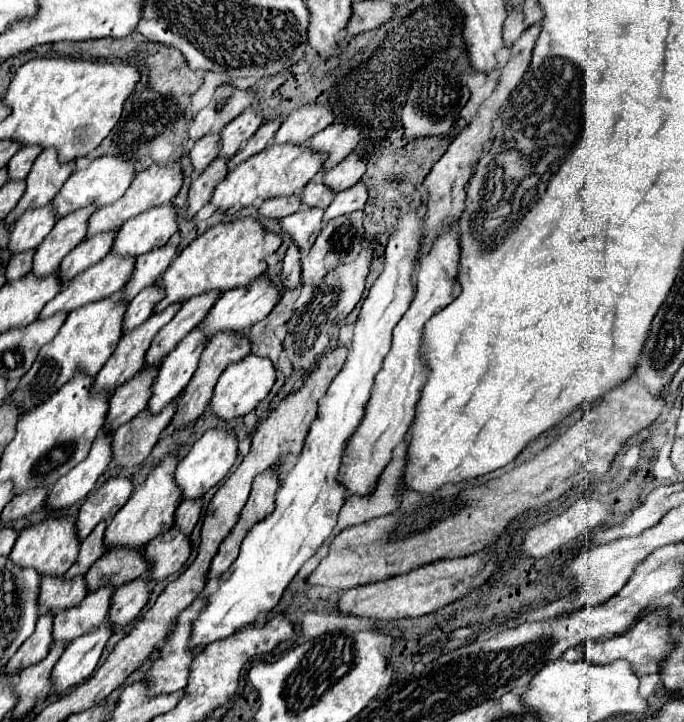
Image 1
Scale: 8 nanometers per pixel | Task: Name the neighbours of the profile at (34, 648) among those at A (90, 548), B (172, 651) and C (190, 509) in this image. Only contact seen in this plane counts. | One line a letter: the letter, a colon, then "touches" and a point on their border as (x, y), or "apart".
A: apart
B: apart
C: apart

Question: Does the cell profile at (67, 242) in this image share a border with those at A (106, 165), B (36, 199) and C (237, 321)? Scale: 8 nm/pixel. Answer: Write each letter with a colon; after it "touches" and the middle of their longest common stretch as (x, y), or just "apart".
A: touches (77, 210)
B: apart
C: apart

